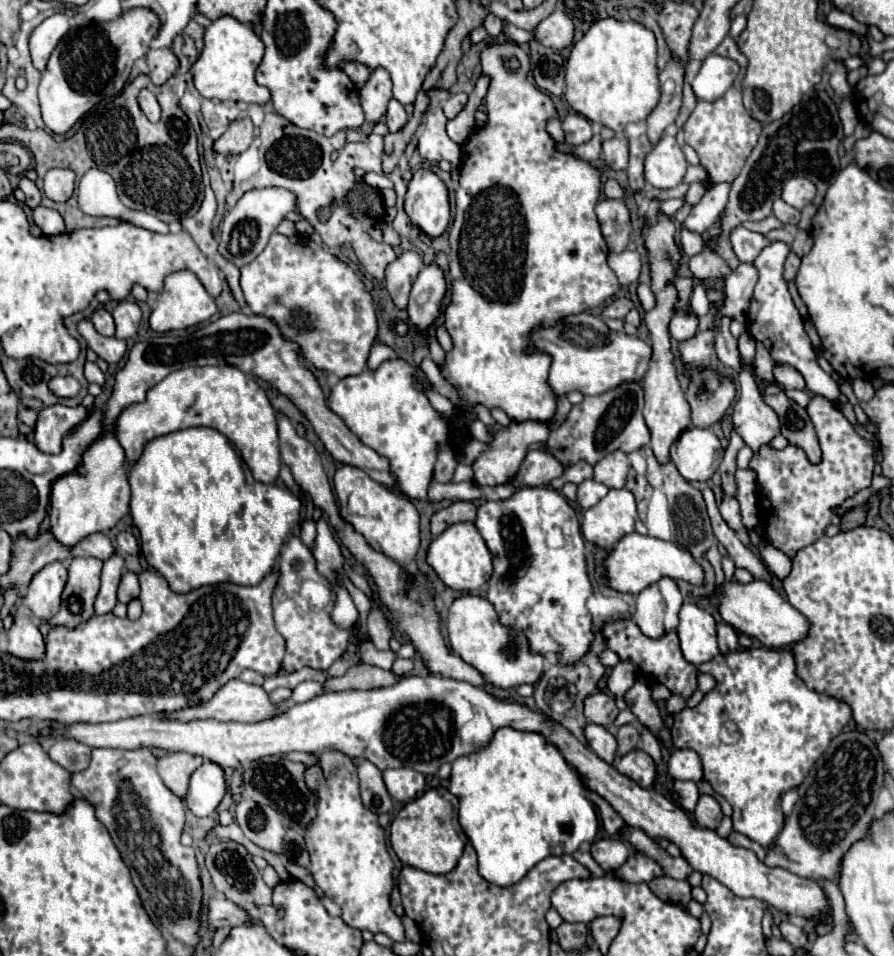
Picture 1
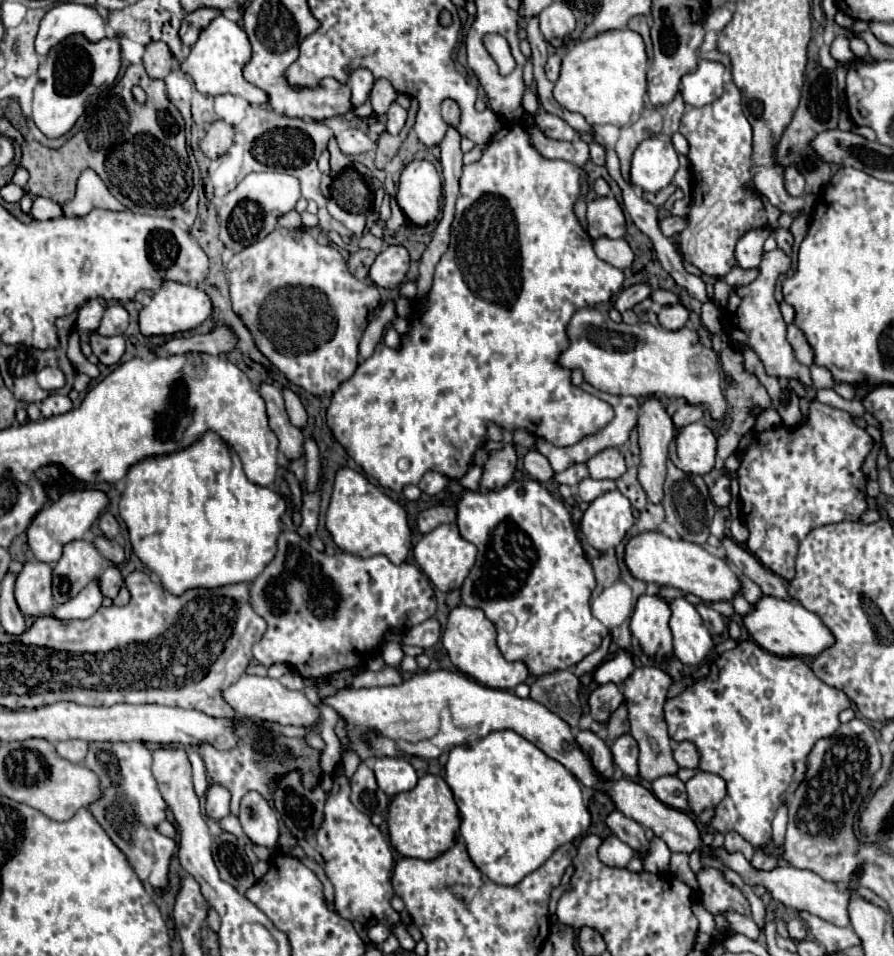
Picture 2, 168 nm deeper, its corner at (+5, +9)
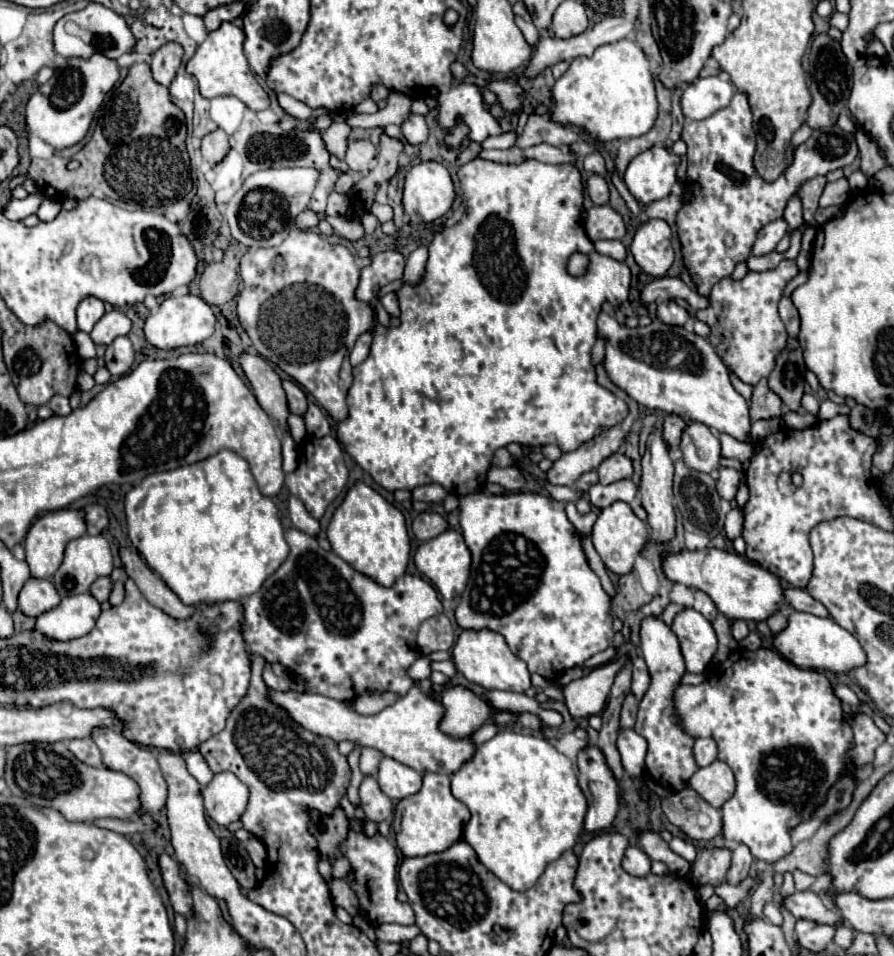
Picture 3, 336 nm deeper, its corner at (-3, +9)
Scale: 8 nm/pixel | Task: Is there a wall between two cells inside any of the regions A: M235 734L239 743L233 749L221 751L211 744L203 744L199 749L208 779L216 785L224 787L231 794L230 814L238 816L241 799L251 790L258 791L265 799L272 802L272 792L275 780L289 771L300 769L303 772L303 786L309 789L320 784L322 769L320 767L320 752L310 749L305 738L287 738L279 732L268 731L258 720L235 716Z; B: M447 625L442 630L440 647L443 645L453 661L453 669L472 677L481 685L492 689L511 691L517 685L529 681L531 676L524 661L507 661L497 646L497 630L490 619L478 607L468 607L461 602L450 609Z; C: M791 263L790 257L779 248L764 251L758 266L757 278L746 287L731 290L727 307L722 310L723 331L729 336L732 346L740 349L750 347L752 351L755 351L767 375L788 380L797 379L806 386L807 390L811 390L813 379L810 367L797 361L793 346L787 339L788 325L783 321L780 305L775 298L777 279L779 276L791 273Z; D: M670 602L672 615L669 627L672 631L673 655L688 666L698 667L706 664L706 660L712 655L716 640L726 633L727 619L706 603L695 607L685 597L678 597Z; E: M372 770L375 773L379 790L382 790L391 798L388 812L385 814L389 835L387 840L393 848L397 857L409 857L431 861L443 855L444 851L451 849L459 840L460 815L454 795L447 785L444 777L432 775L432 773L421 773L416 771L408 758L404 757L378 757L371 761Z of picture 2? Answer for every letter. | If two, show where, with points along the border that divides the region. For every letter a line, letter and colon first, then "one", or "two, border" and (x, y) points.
A: one
B: one
C: one
D: two, border (696, 607), (696, 611), (703, 624), (716, 639)
E: two, border (420, 775), (412, 788), (399, 792), (391, 798)

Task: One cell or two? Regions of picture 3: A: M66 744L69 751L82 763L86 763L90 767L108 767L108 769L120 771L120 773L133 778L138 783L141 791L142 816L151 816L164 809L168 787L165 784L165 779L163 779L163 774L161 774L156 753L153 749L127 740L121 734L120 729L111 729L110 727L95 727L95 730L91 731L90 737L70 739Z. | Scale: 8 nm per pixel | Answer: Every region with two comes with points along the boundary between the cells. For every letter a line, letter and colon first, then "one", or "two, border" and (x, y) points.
A: two, border (89, 738), (99, 749), (104, 766)

